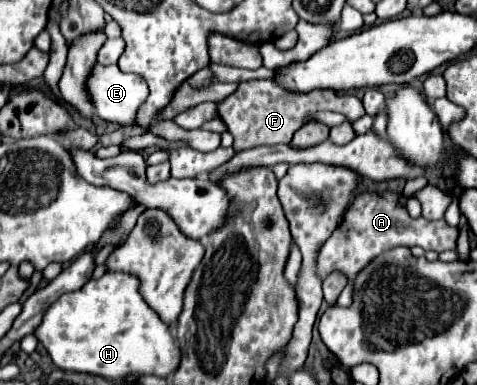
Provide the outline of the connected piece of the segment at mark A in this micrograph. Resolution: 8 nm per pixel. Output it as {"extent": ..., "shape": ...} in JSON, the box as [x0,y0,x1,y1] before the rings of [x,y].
{"extent":[317,191,459,281],"shape":[[[385,191],[385,193],[359,193],[355,195],[355,201],[351,209],[345,213],[345,221],[335,229],[335,233],[323,243],[317,259],[317,273],[321,279],[325,279],[331,271],[343,271],[349,281],[355,279],[355,275],[377,255],[381,255],[387,249],[393,247],[423,247],[425,251],[433,249],[437,253],[447,249],[457,249],[457,237],[459,229],[447,225],[445,221],[427,221],[425,217],[413,219],[409,217],[405,207],[399,207],[397,203],[399,193],[397,191]]]}

